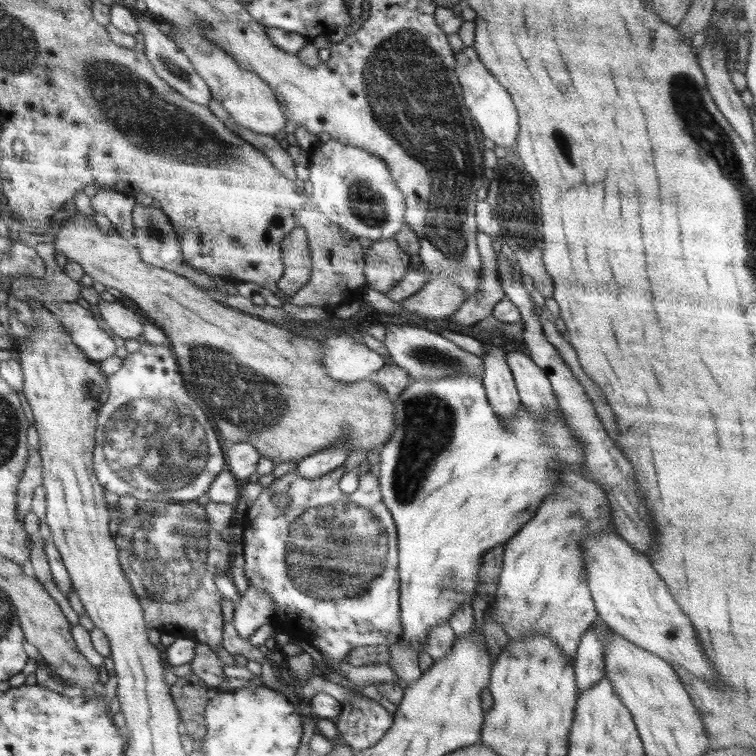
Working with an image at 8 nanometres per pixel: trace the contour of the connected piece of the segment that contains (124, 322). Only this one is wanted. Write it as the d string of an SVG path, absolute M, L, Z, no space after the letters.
M100 300L97 304L100 318L105 321L110 332L120 338L135 338L143 334L143 321L139 315L125 306L120 300L107 302Z

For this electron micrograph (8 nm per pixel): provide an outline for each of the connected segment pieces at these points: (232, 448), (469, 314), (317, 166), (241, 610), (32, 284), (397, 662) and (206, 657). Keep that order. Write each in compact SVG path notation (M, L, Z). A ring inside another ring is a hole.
M248 442L224 443L226 470L235 479L246 479L257 472L260 454Z
M477 230L475 237L482 261L478 290L470 295L454 314L448 316L452 322L462 326L470 326L488 318L493 313L495 304L505 297L497 275L497 252L492 248L493 238L481 230Z
M332 138L317 145L309 155L311 198L331 223L372 241L392 239L403 229L406 225L404 194L398 190L383 158Z
M250 585L235 605L232 624L238 636L248 639L260 626L273 624L275 612L271 596Z
M53 237L42 239L35 251L46 264L46 272L39 279L21 275L10 287L14 297L27 301L29 298L43 303L74 302L80 298L80 286L66 276L55 259L55 242Z
M396 642L389 646L389 651L391 657L388 665L398 675L397 682L402 688L420 678L419 655L414 649Z
M196 643L190 665L192 675L204 682L209 689L219 687L224 681L224 664L207 644Z

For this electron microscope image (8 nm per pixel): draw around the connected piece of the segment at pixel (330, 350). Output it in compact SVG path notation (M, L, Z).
M332 331L324 341L320 341L324 353L323 365L326 367L329 377L343 383L356 382L370 378L372 373L380 370L385 363L384 357L371 350L364 342L356 342L350 335L343 331Z

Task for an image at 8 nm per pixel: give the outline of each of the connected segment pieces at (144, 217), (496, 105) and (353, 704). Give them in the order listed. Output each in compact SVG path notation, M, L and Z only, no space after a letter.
M135 202L133 222L135 236L132 242L139 250L141 259L149 265L175 271L184 260L179 238L166 213Z
M470 46L456 52L455 73L458 77L462 98L470 116L476 120L485 138L506 148L507 154L515 152L515 140L519 133L519 116L511 96L500 81L480 62L474 48Z
M354 697L341 704L335 725L346 745L360 751L375 745L385 735L393 725L393 715L374 700Z

